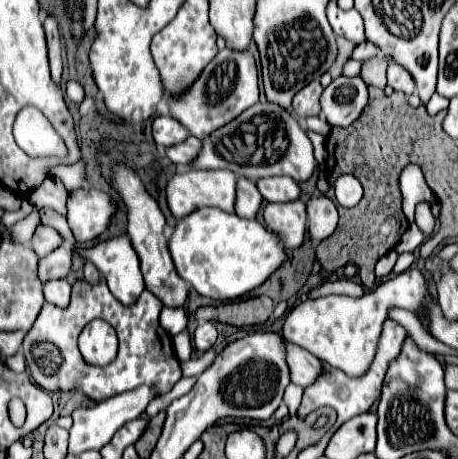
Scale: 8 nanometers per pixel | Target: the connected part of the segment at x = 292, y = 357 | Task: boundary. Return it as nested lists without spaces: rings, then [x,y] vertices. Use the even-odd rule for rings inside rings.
[[[287,343],[287,361],[291,365],[291,383],[309,387],[323,375],[323,361],[299,345]]]

